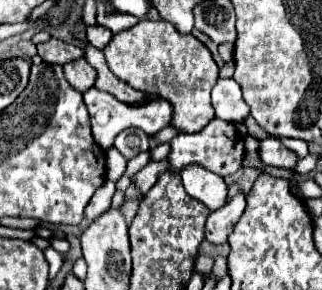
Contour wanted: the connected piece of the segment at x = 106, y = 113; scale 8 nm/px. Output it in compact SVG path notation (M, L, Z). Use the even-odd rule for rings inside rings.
M88 89L84 93L84 103L86 103L88 113L90 113L94 140L102 150L112 147L116 136L125 129L130 129L130 127L138 127L138 129L146 131L148 135L152 135L152 133L158 133L160 129L164 129L166 125L170 125L170 103L162 101L162 99L152 99L146 105L132 107L132 105L120 103L108 93L102 93L100 89Z

